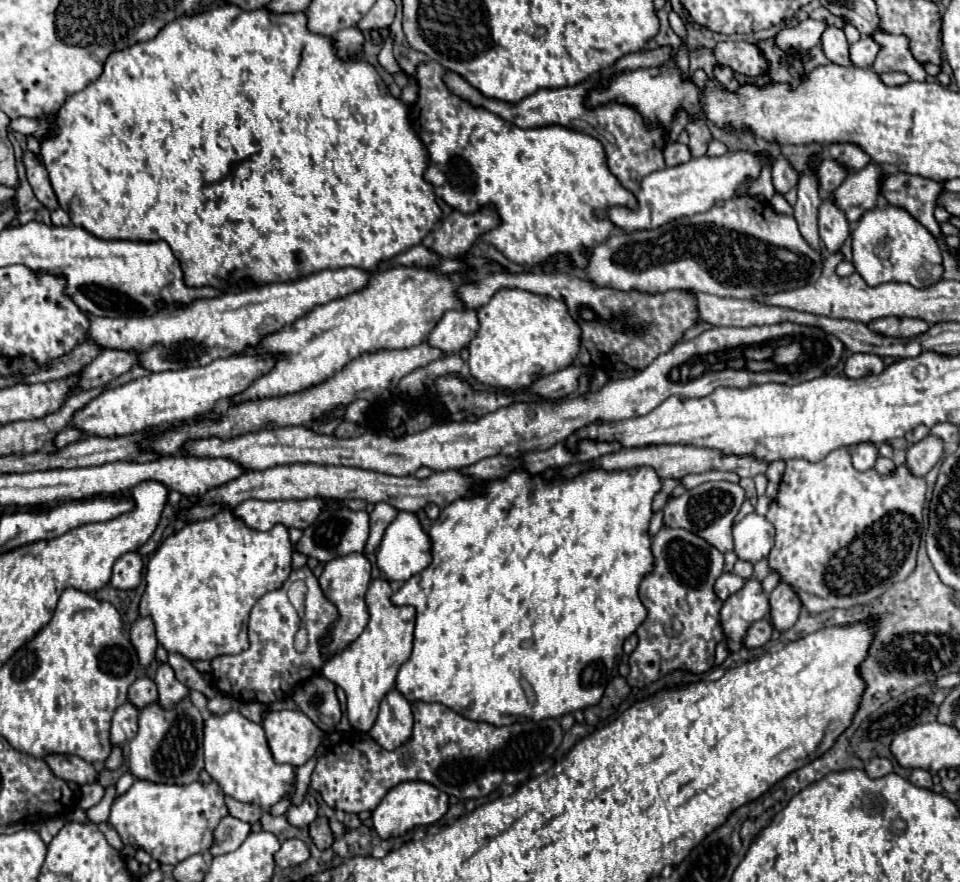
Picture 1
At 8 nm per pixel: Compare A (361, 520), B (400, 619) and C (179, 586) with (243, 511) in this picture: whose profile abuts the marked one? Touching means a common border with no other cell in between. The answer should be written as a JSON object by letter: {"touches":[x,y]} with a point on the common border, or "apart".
{"A":{"touches":[313,521]},"B":"apart","C":{"touches":[256,529]}}

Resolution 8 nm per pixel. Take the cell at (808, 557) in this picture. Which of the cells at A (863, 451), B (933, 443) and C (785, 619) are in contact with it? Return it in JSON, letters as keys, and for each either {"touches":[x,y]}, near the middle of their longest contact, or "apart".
{"A":{"touches":[854,466]},"B":{"touches":[909,471]},"C":{"touches":[795,592]}}

